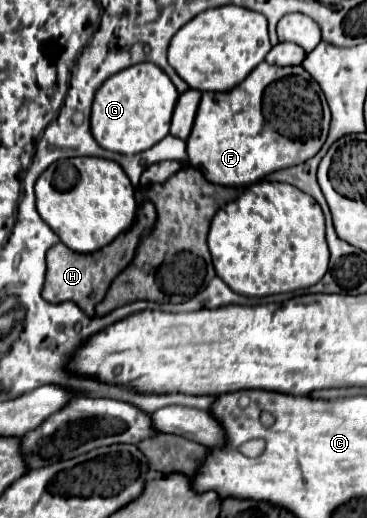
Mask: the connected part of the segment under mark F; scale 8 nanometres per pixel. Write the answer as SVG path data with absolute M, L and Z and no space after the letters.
M261 62L241 84L237 84L237 88L229 92L203 92L195 124L185 140L189 164L197 168L211 184L248 186L275 170L303 164L305 160L313 158L327 138L329 120L331 114L323 92L303 66L279 68Z

